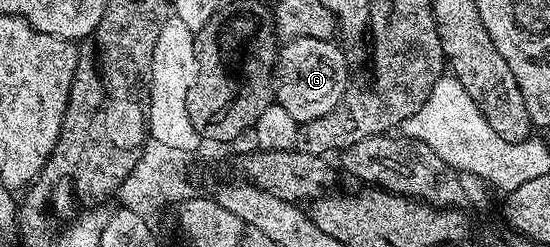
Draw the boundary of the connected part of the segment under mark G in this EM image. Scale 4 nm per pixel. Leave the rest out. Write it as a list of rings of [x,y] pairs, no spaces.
[[[295,38],[284,41],[280,45],[275,69],[275,100],[297,120],[299,125],[311,122],[315,118],[323,118],[323,114],[335,110],[335,106],[341,103],[350,91],[349,64],[345,61],[344,54],[335,45],[333,40],[319,38]]]

